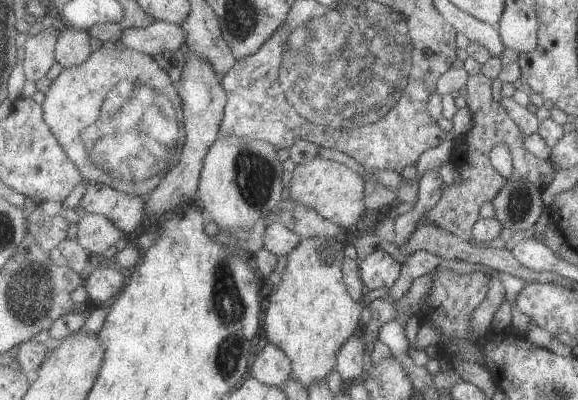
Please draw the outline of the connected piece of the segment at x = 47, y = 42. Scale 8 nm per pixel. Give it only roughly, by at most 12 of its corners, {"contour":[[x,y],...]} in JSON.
{"contour":[[46,28],[26,43],[25,67],[39,83],[56,66],[61,33]]}

